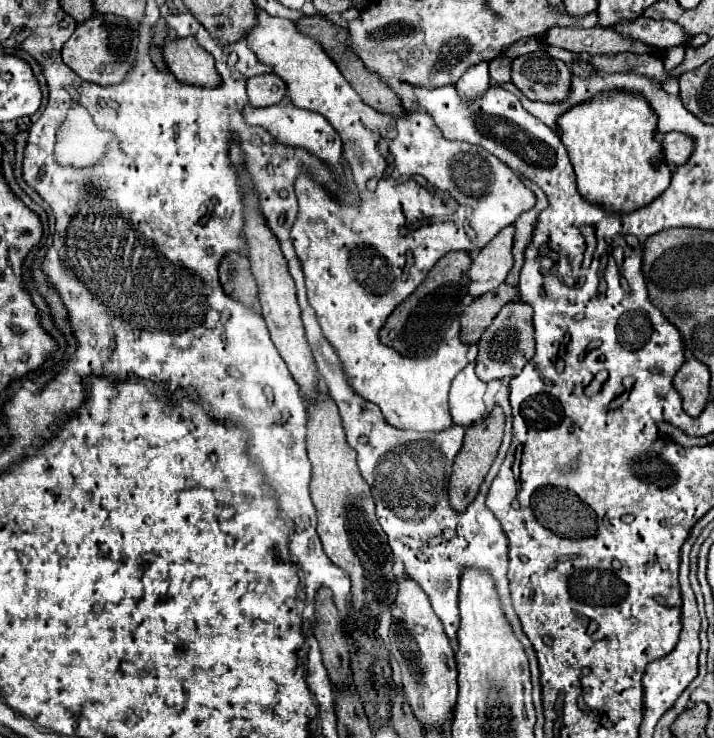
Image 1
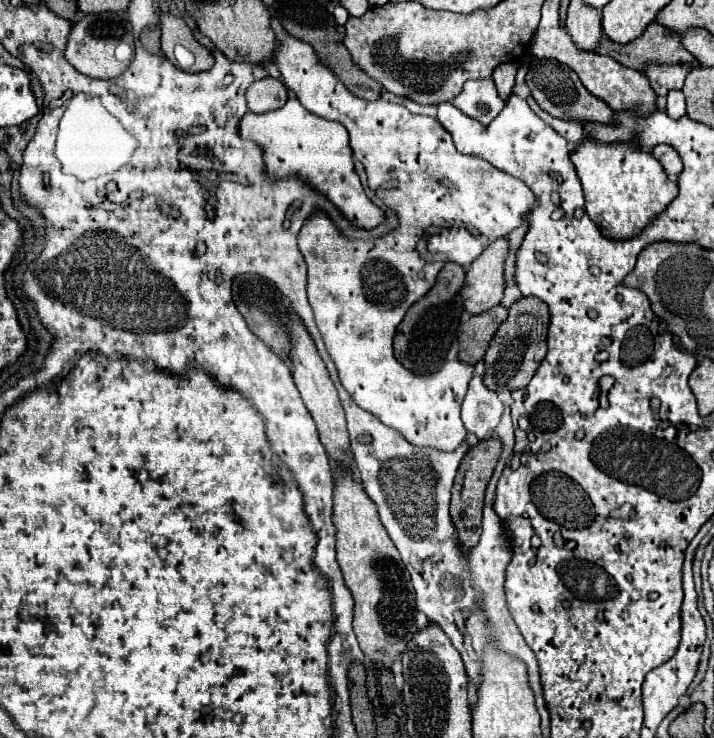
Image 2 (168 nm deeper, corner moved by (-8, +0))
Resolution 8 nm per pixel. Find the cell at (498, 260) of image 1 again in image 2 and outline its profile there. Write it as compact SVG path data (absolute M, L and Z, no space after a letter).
M508 237L492 241L482 255L472 261L466 271L466 285L462 287L464 309L472 315L492 309L502 301L504 293L504 261L508 255Z

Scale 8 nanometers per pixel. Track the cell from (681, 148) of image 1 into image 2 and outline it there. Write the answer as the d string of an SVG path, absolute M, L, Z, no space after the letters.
M656 145L654 149L652 149L652 155L664 165L664 171L672 177L672 179L676 179L678 175L680 175L680 171L682 171L682 161L680 161L680 155L670 147L670 145Z

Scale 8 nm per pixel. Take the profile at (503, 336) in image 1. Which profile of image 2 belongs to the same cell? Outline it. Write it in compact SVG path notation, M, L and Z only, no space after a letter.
M522 297L510 307L508 319L498 327L496 335L490 341L486 357L484 357L484 363L486 363L484 385L488 389L516 391L516 389L524 389L530 383L540 361L546 355L548 321L550 321L548 307L538 297Z

